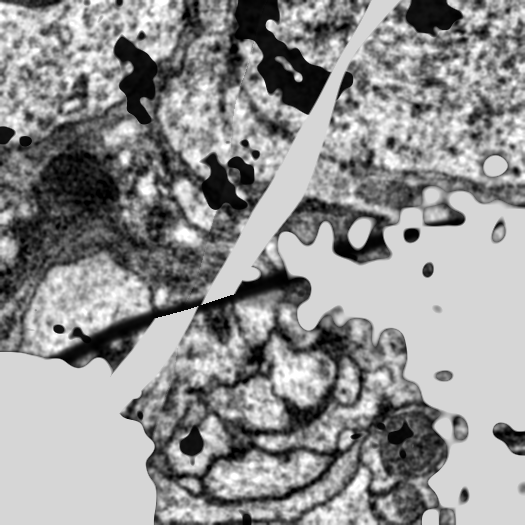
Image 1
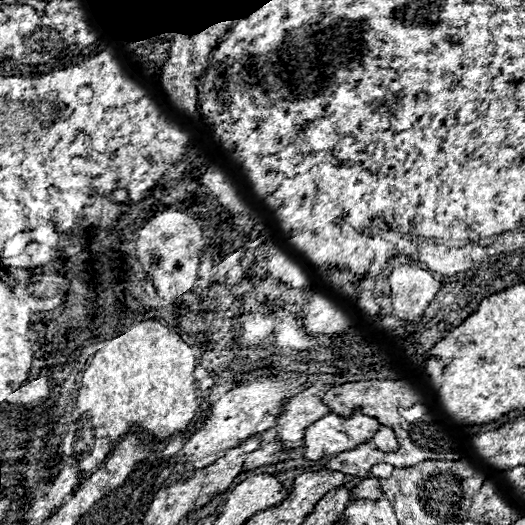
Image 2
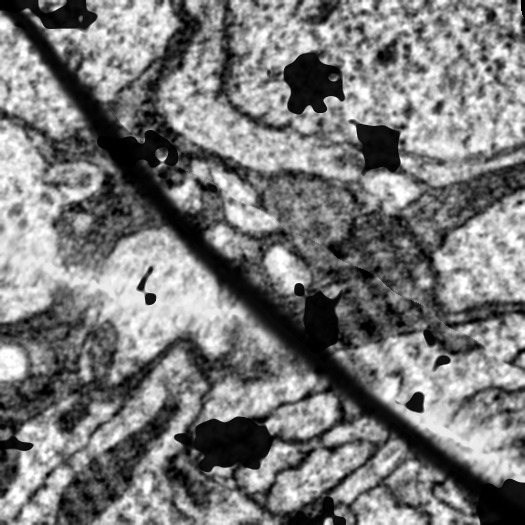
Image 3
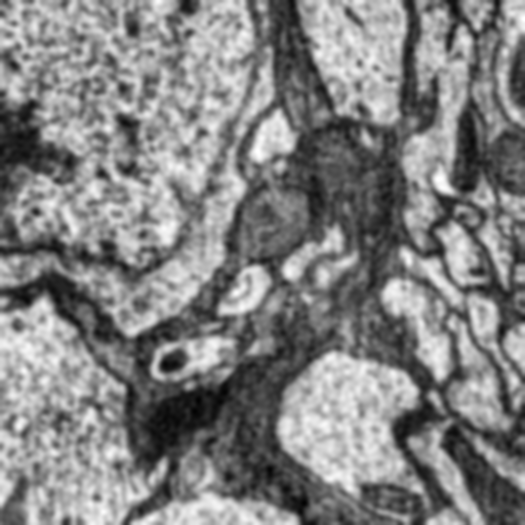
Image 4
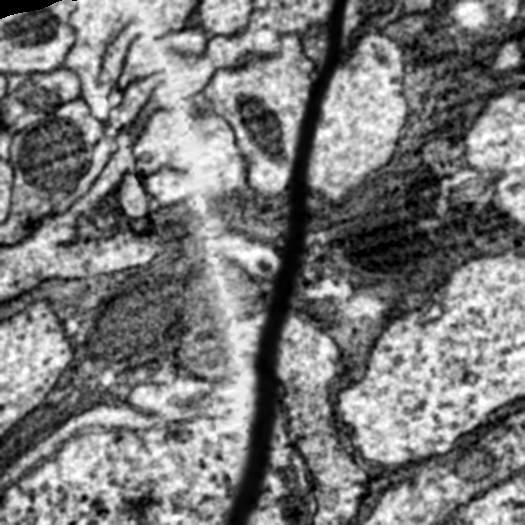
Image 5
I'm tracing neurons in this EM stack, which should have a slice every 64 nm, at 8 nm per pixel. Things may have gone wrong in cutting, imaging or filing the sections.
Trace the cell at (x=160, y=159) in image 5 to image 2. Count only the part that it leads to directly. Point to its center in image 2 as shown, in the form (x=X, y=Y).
(x=347, y=431)

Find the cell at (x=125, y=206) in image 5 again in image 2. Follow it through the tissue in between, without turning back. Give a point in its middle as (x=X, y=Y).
(x=386, y=442)

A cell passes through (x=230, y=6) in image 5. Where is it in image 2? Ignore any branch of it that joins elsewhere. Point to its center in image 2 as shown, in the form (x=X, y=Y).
(x=254, y=495)

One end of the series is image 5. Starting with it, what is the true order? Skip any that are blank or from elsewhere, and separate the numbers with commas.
5, 1, 3, 4, 2

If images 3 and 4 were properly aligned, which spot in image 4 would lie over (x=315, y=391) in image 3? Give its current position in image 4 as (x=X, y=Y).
(x=461, y=305)

